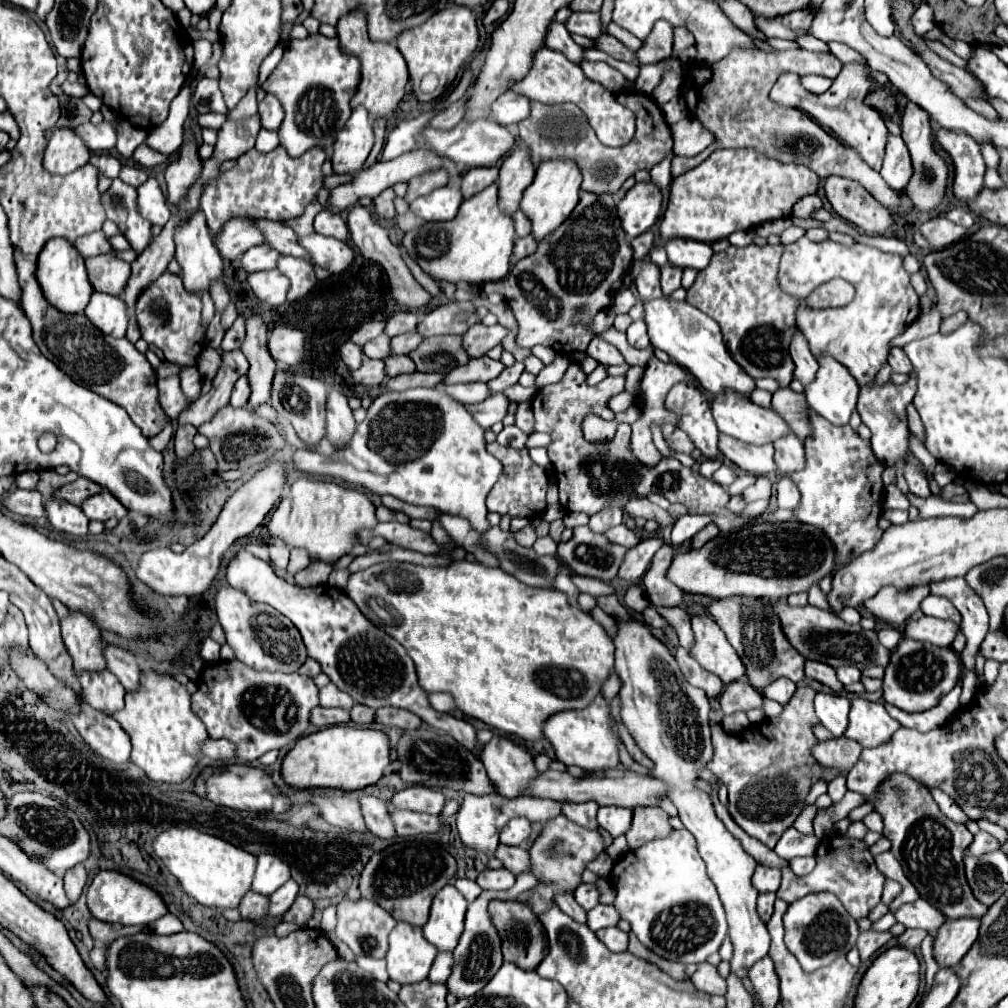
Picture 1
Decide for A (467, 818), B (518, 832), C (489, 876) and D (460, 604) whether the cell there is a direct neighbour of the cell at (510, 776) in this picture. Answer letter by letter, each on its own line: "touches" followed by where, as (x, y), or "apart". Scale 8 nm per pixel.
A: touches (506, 797)
B: apart
C: apart
D: touches (504, 734)

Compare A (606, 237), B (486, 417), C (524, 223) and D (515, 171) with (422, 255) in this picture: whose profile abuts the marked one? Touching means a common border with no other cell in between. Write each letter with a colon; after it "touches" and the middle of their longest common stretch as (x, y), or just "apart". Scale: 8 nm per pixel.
A: touches (500, 279)
B: apart
C: touches (514, 226)
D: touches (498, 201)

